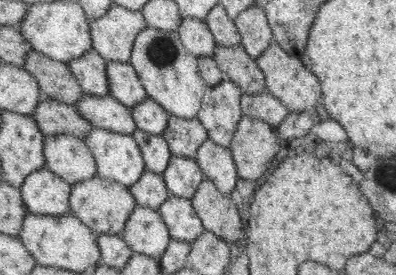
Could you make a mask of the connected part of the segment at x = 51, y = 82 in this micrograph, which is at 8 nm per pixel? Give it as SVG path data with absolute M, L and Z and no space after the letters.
M33 49L26 55L23 68L37 79L41 94L46 98L75 105L83 92L69 65Z

